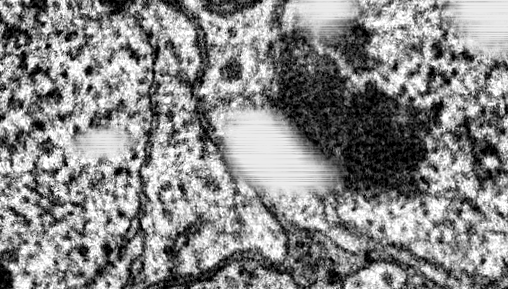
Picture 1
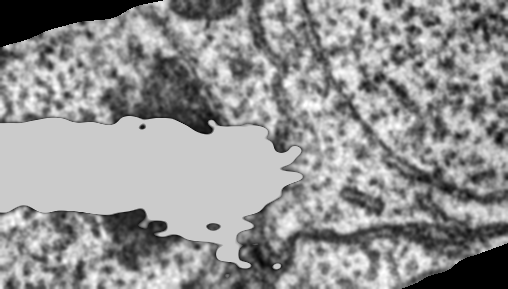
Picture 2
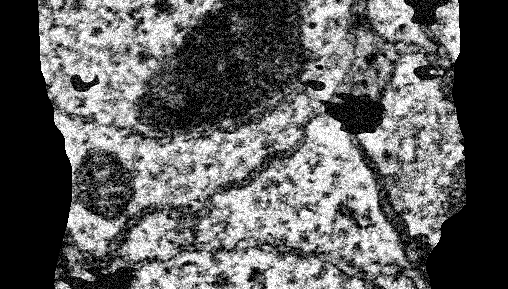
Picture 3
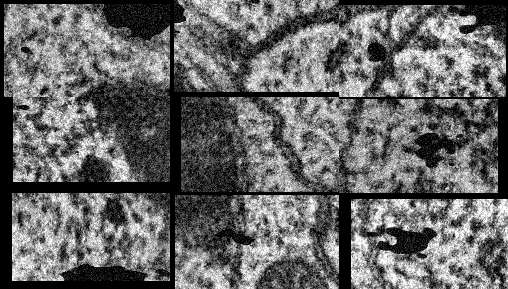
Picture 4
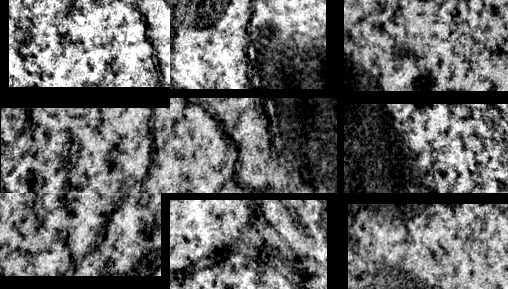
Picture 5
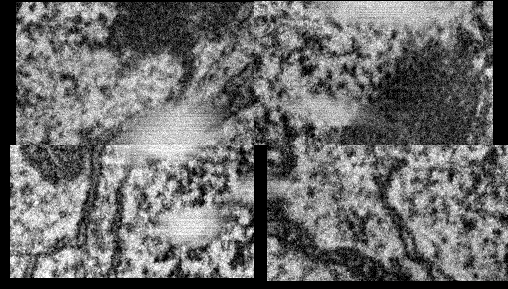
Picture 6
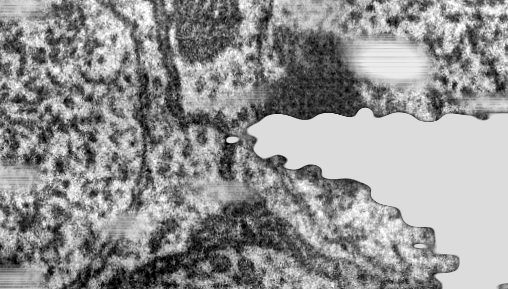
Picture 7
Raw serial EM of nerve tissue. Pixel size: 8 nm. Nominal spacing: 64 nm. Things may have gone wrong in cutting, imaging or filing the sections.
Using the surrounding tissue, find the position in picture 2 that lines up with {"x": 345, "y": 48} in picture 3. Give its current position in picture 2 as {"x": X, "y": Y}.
{"x": 213, "y": 271}

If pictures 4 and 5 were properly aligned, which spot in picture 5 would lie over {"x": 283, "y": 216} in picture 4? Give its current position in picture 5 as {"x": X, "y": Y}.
{"x": 210, "y": 63}

